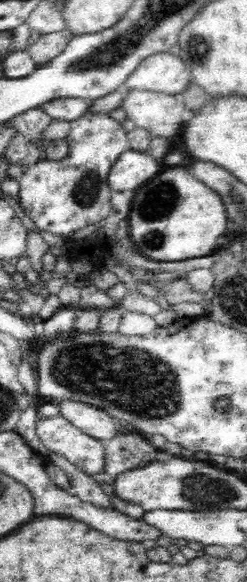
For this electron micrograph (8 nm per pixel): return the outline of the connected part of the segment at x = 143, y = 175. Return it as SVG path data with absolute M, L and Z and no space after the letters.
M128 149L120 153L108 173L108 183L114 191L136 191L141 185L160 173L160 163L146 153Z

